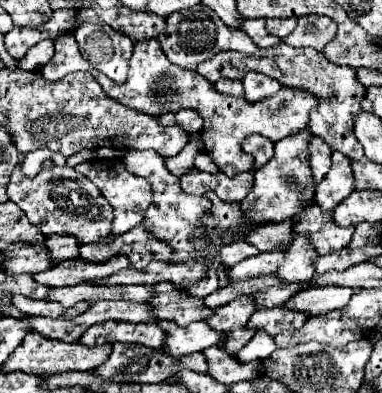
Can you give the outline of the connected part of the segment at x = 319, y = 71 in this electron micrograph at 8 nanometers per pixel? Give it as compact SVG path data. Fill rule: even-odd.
M282 43L278 47L260 49L254 55L238 55L238 51L222 51L222 53L210 57L208 61L200 63L196 71L210 83L216 83L222 77L242 81L248 71L256 71L256 73L264 73L264 75L276 79L282 87L300 89L300 91L314 95L318 99L318 107L316 107L316 111L310 113L308 131L312 135L320 137L322 141L326 141L334 151L344 153L348 159L362 159L364 151L362 151L362 145L358 143L358 139L354 137L354 119L362 109L360 103L364 99L366 87L356 79L354 69L334 67L334 63L324 59L324 55L318 53L316 49L310 49L310 47L294 49L286 43Z

